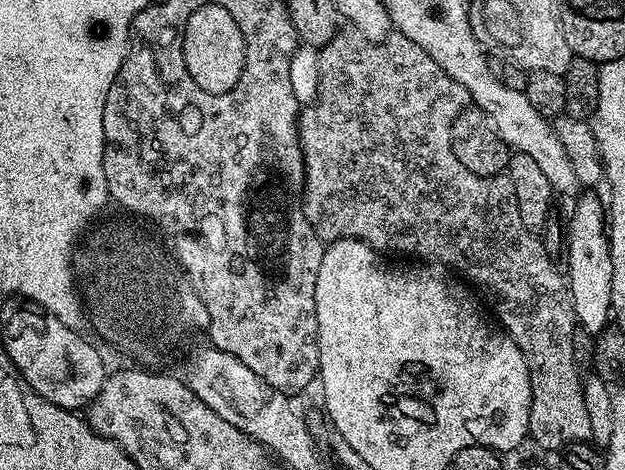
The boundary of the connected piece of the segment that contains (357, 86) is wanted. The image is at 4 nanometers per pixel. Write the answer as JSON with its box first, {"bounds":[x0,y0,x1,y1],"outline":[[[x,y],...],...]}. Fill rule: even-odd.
{"bounds":[298,29,590,452],"outline":[[[341,29],[326,45],[318,48],[318,52],[318,95],[302,108],[298,122],[299,142],[303,149],[305,164],[305,186],[301,192],[301,210],[310,221],[316,235],[323,241],[359,239],[380,253],[396,251],[399,255],[416,255],[416,260],[434,261],[452,272],[466,277],[476,288],[484,287],[495,298],[496,316],[494,315],[494,318],[497,320],[498,326],[506,331],[510,339],[517,341],[517,349],[521,349],[531,370],[531,408],[529,409],[529,429],[527,430],[530,442],[535,442],[537,446],[544,447],[547,451],[557,450],[556,452],[558,452],[568,443],[590,440],[589,409],[585,407],[581,370],[573,361],[573,333],[577,326],[575,306],[571,300],[571,288],[564,272],[556,267],[555,262],[549,257],[549,253],[545,253],[542,238],[536,232],[525,229],[525,224],[521,222],[521,212],[517,209],[517,193],[513,193],[511,178],[506,173],[493,177],[477,177],[473,173],[469,173],[469,169],[465,169],[465,165],[461,165],[461,161],[457,161],[457,157],[453,157],[451,130],[453,121],[457,121],[457,117],[469,105],[467,90],[461,85],[457,85],[457,81],[453,81],[453,77],[449,77],[449,73],[445,73],[445,69],[441,69],[441,65],[437,65],[437,61],[433,61],[433,57],[429,57],[429,53],[425,53],[425,49],[421,49],[421,45],[409,41],[409,37],[398,33],[392,33],[386,39],[376,41],[365,38],[360,31]]]}

